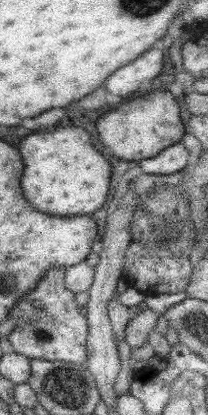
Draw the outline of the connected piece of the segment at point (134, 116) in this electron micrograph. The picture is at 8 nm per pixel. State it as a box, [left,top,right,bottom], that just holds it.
[95,90,186,161]

